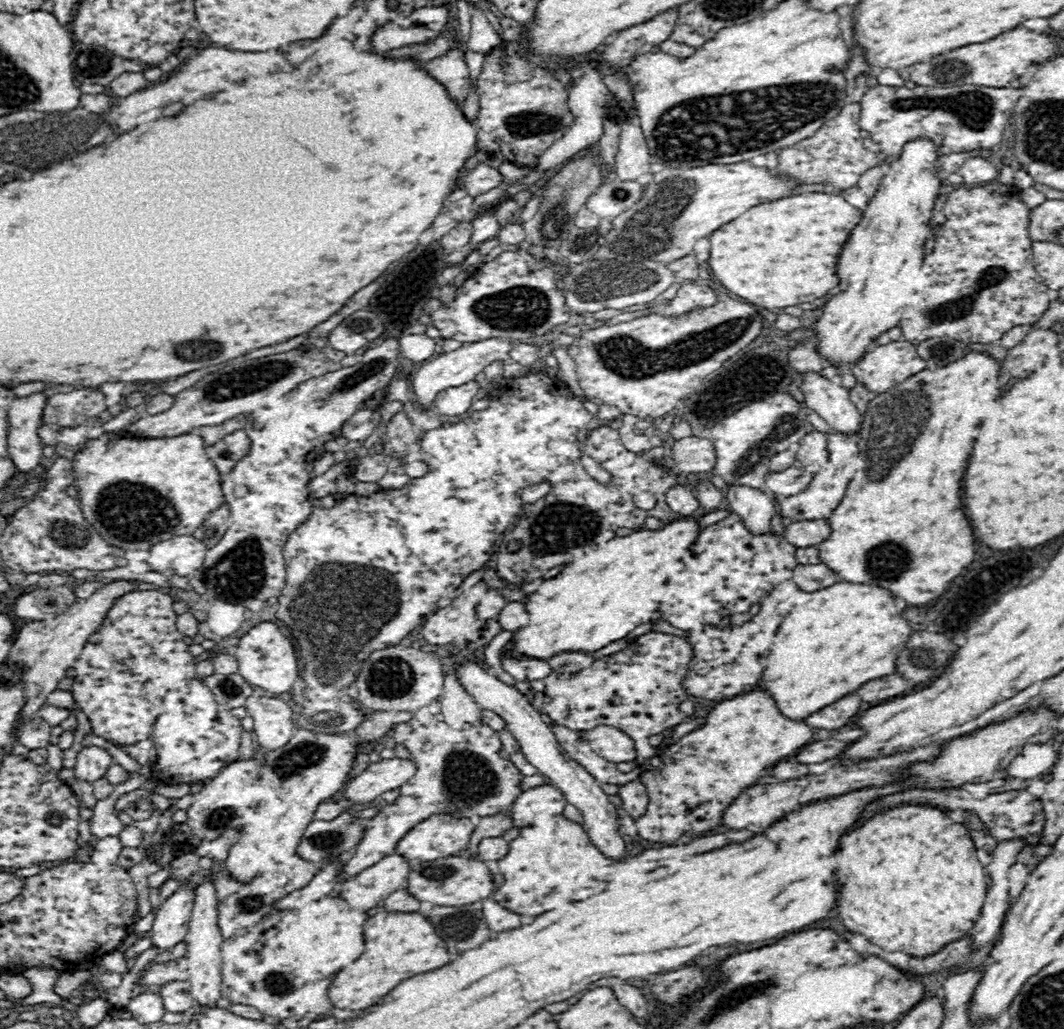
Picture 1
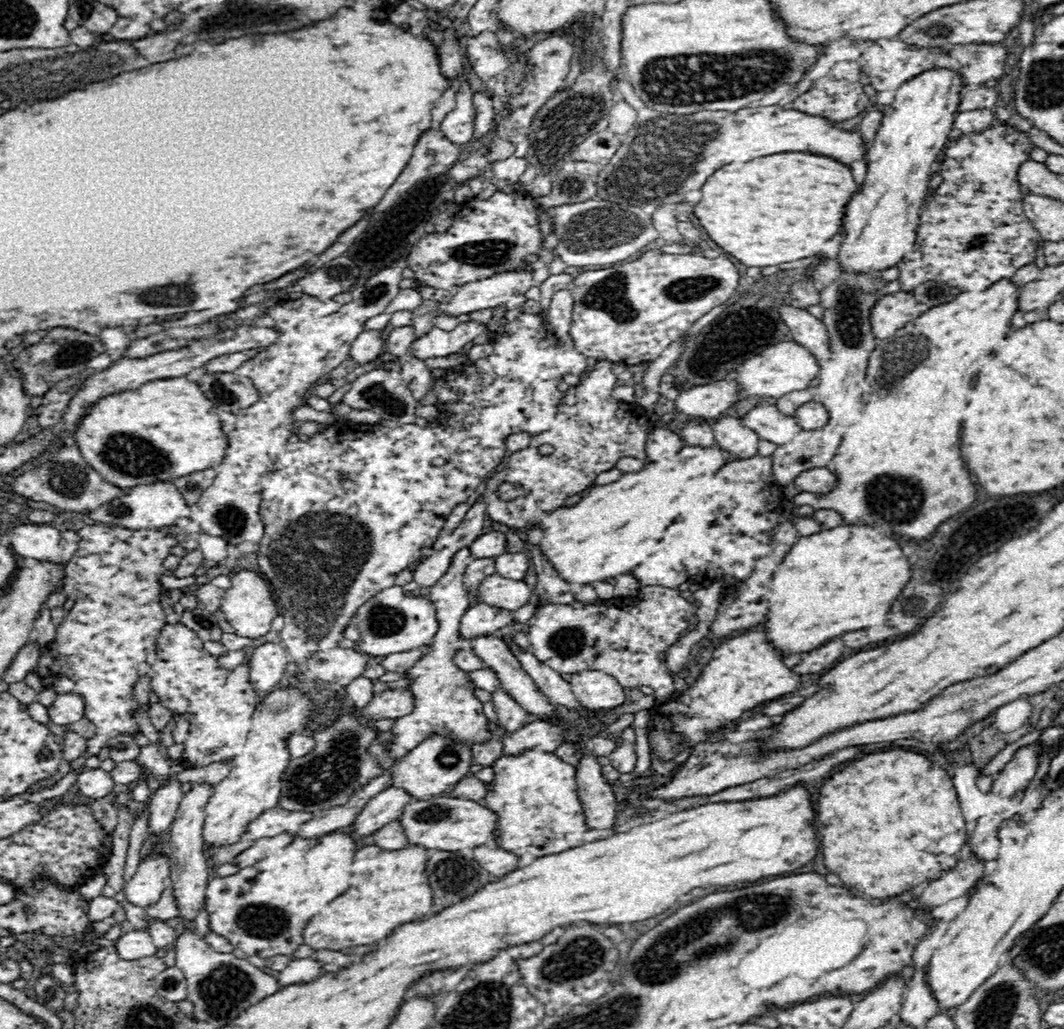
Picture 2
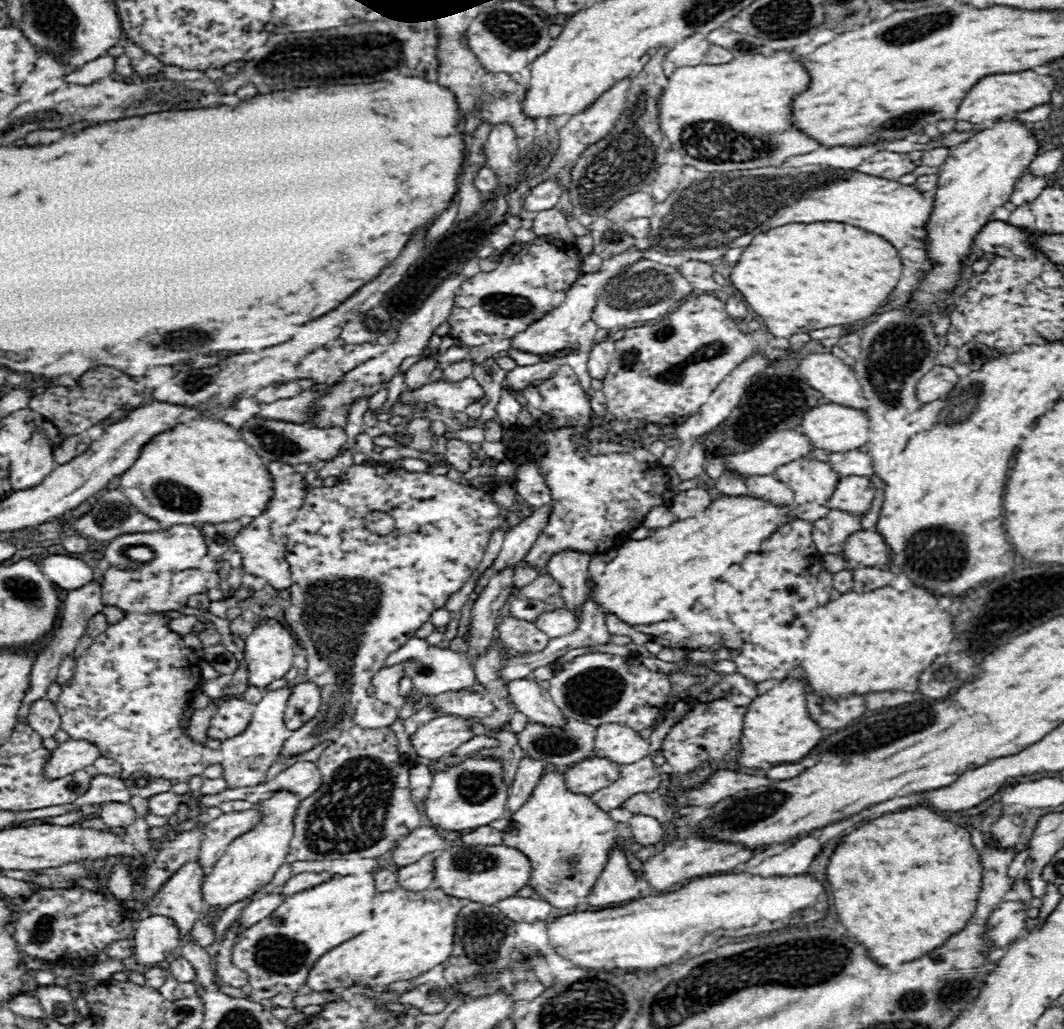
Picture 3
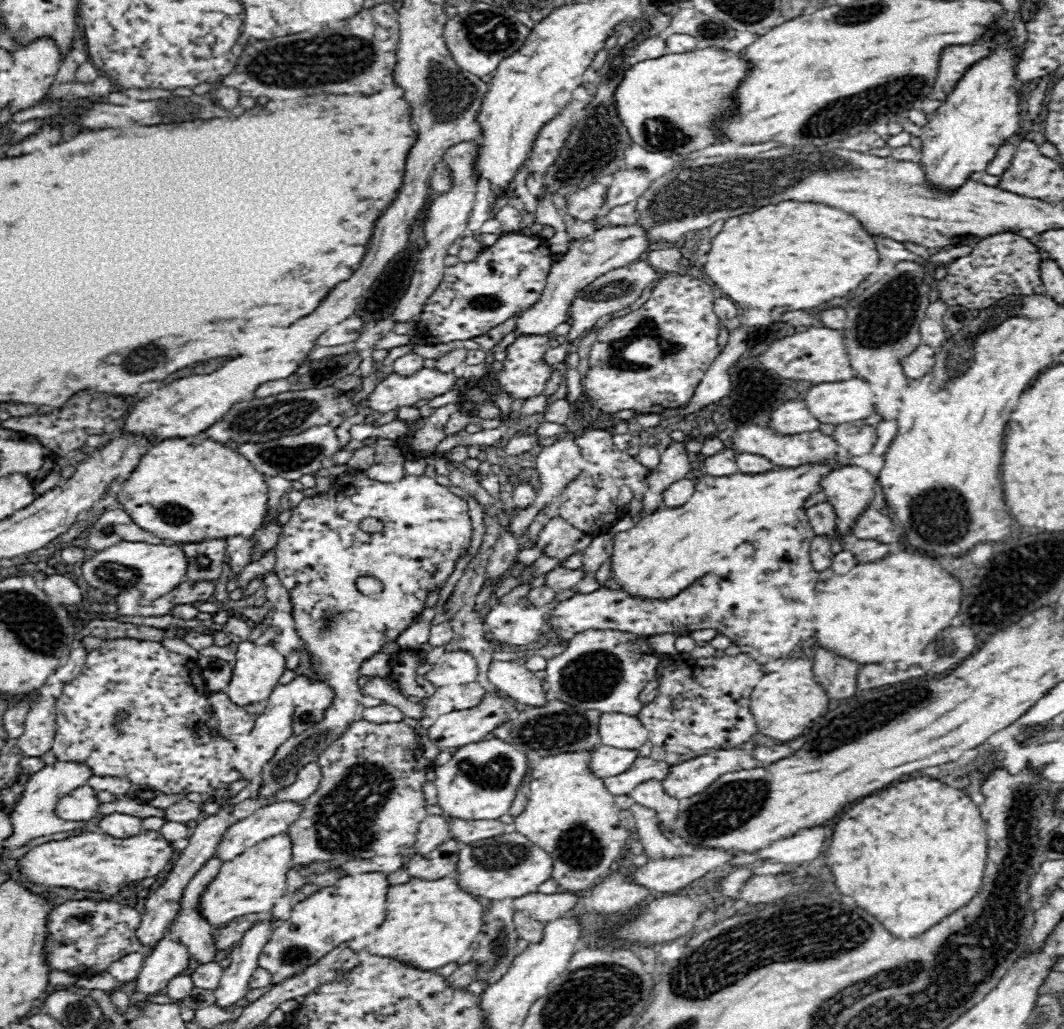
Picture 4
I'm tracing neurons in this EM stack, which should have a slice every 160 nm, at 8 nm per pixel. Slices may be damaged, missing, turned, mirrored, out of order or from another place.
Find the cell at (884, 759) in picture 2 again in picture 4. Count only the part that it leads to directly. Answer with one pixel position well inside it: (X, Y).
(914, 854)

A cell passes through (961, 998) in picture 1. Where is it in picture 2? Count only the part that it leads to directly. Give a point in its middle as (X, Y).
(919, 1007)

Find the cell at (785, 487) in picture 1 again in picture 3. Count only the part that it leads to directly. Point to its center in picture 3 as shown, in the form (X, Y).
(814, 480)

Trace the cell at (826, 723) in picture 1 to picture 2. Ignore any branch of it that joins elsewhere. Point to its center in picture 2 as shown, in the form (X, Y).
(813, 663)

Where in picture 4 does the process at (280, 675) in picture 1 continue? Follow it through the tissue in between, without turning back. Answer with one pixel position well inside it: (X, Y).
(256, 673)

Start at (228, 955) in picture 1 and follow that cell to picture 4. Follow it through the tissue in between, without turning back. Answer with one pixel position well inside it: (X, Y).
(358, 904)

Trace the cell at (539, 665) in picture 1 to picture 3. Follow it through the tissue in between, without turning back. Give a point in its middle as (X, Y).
(523, 637)

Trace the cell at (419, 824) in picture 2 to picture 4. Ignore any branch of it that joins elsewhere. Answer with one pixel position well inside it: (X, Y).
(508, 866)

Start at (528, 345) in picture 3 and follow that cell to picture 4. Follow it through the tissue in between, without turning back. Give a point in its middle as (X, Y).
(612, 247)

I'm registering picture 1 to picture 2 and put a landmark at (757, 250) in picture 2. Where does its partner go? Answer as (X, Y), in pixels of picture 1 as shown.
(761, 297)

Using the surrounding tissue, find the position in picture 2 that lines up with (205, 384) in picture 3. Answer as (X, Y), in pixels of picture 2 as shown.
(165, 345)

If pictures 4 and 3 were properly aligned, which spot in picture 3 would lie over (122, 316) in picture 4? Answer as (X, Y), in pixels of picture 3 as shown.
(140, 301)

